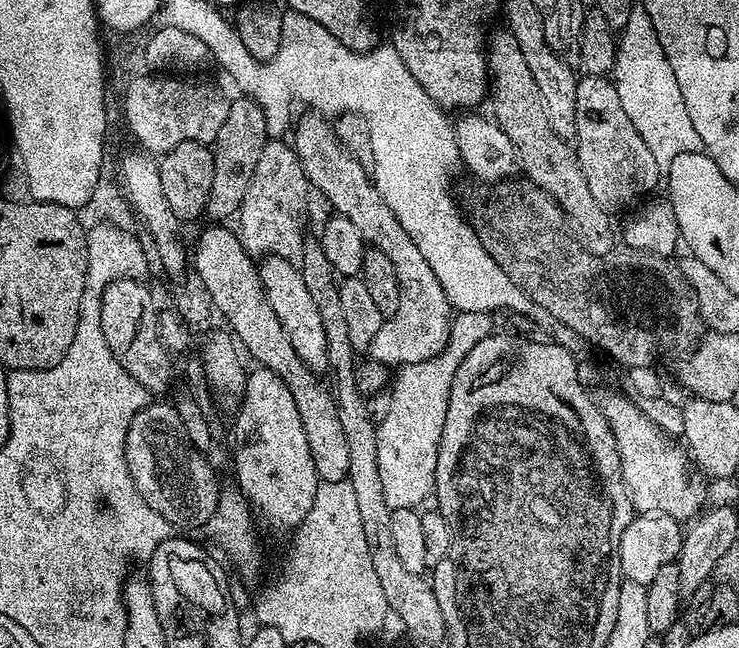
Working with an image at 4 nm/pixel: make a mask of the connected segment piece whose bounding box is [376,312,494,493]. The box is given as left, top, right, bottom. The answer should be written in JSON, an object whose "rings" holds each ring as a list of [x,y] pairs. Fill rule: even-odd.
{"rings":[[[456,312],[452,331],[448,337],[446,345],[434,358],[426,358],[426,362],[414,362],[403,365],[400,372],[395,373],[394,383],[390,388],[392,401],[390,410],[386,418],[382,418],[376,424],[376,445],[378,446],[378,474],[390,482],[396,488],[405,488],[408,492],[428,492],[431,493],[436,486],[436,463],[438,462],[438,450],[440,449],[440,439],[442,438],[442,426],[446,422],[446,406],[448,405],[448,395],[450,386],[454,382],[454,374],[474,346],[482,342],[482,338],[493,335],[493,317],[487,312]]]}

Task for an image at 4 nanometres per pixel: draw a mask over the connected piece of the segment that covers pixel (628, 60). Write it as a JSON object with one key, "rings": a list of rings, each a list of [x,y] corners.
{"rings":[[[633,10],[626,26],[619,29],[616,61],[610,76],[622,101],[622,110],[626,110],[626,118],[634,122],[634,130],[638,130],[642,142],[646,142],[661,170],[668,169],[678,154],[704,151],[702,138],[698,138],[690,122],[686,102],[682,102],[678,78],[674,78],[674,70],[670,70],[670,62],[666,62],[666,54],[654,34],[650,18],[643,10]]]}

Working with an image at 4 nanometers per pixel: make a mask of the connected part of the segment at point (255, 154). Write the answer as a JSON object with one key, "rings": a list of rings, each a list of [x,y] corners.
{"rings":[[[247,98],[233,99],[228,105],[226,122],[218,130],[216,143],[212,148],[214,158],[214,183],[210,185],[210,198],[206,209],[207,219],[212,222],[224,222],[227,216],[235,217],[240,210],[240,203],[246,198],[246,186],[258,166],[258,158],[270,137],[266,130],[266,120],[262,110],[253,100]]]}

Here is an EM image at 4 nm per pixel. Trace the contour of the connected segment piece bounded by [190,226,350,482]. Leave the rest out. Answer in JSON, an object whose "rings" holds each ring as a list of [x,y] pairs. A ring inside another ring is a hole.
{"rings":[[[208,226],[196,240],[196,253],[190,256],[190,264],[196,276],[205,284],[215,311],[228,319],[227,327],[245,353],[256,359],[261,368],[268,368],[290,386],[294,394],[294,406],[298,406],[298,415],[302,417],[302,430],[306,430],[306,443],[310,446],[310,458],[314,458],[314,470],[322,482],[342,482],[348,479],[350,470],[350,445],[346,443],[346,434],[342,431],[342,422],[338,422],[338,410],[332,401],[332,393],[319,375],[311,372],[298,358],[278,314],[270,307],[264,293],[260,274],[253,257],[242,246],[239,235],[228,226]]]}

